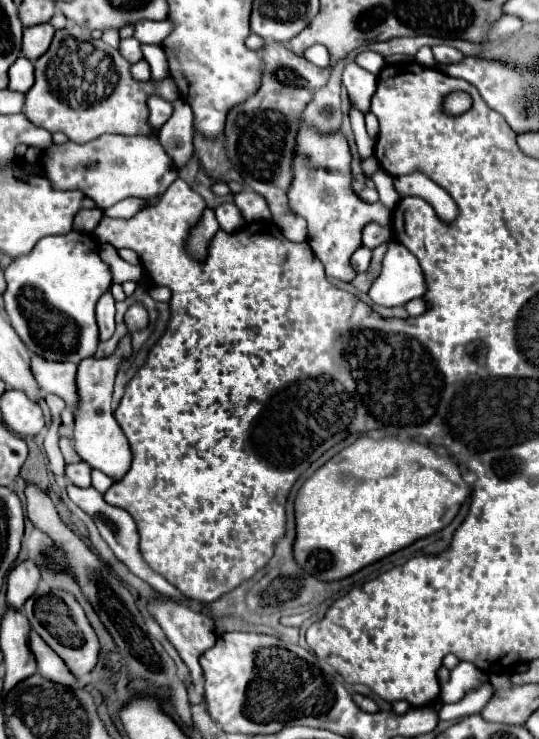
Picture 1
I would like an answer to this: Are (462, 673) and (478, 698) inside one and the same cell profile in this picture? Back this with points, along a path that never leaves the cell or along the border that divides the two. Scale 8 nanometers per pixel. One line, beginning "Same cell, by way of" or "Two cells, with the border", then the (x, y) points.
Two cells, with the border (443, 702), (452, 704), (461, 701), (465, 694), (473, 691), (473, 689), (477, 689), (487, 681)

